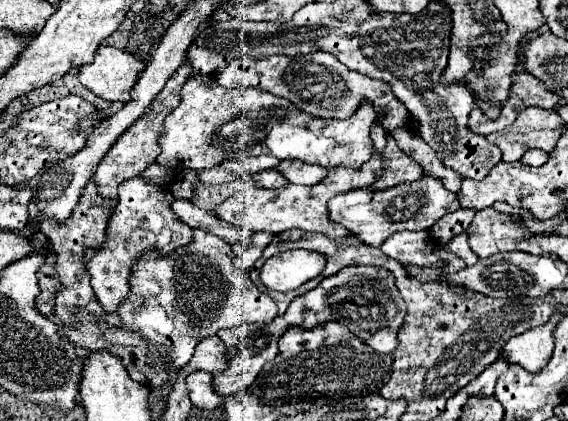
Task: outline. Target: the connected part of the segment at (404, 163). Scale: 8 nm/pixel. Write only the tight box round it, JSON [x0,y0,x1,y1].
[372,135,424,189]

